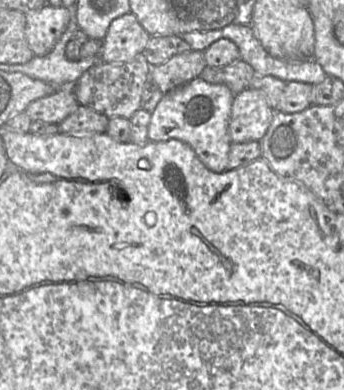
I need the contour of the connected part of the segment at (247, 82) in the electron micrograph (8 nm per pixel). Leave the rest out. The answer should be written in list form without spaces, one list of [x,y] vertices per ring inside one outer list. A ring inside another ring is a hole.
[[[242,59],[224,67],[207,66],[200,75],[206,82],[226,85],[234,95],[250,87],[256,76],[252,66]]]

